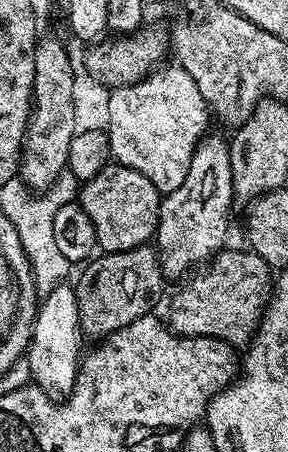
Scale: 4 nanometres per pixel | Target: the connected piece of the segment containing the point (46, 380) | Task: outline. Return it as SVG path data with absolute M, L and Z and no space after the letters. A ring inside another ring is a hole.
M62 285L53 289L47 295L42 296L35 312L35 324L31 330L31 344L27 346L25 360L31 370L30 382L45 392L49 398L56 401L62 401L71 394L75 378L79 372L81 362L81 350L79 351L79 339L81 332L79 330L79 306L75 296L74 286Z

